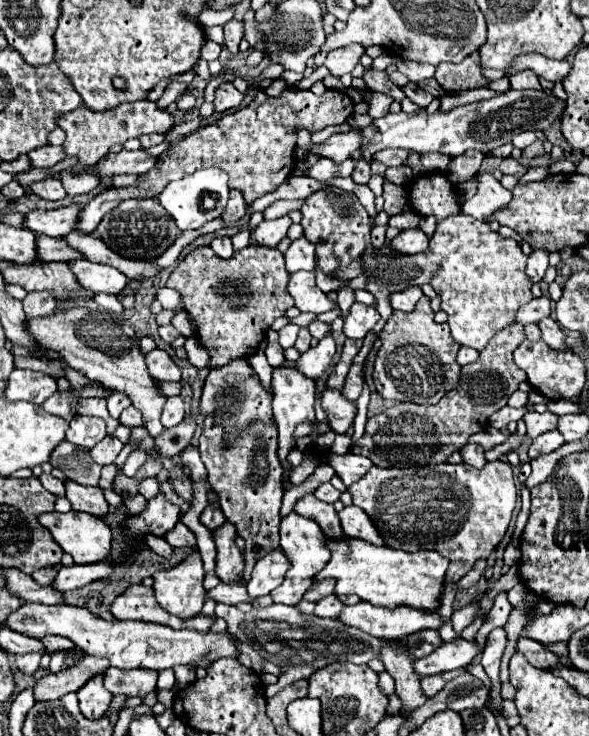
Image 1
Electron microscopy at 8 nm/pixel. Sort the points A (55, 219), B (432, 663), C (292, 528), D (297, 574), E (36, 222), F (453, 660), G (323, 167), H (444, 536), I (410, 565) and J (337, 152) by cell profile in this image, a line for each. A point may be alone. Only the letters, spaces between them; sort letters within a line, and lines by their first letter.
A E
B F
C D
G
H
I
J

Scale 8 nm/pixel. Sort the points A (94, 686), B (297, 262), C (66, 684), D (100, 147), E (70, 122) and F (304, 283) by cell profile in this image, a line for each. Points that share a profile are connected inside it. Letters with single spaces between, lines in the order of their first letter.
A
B
C
D E
F

